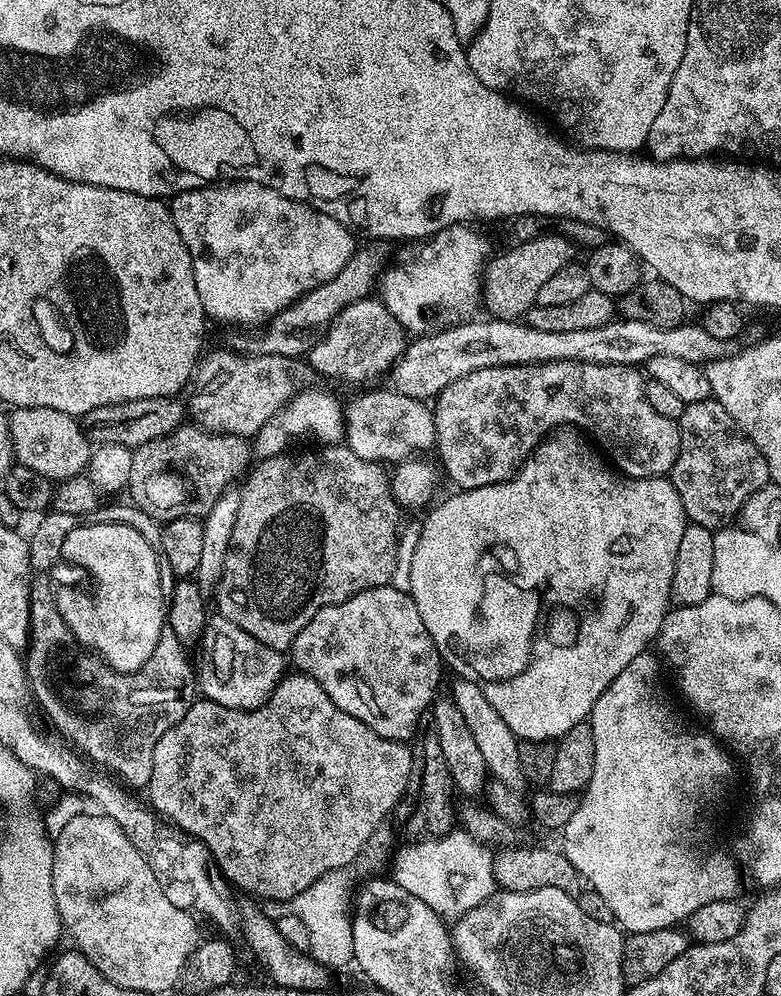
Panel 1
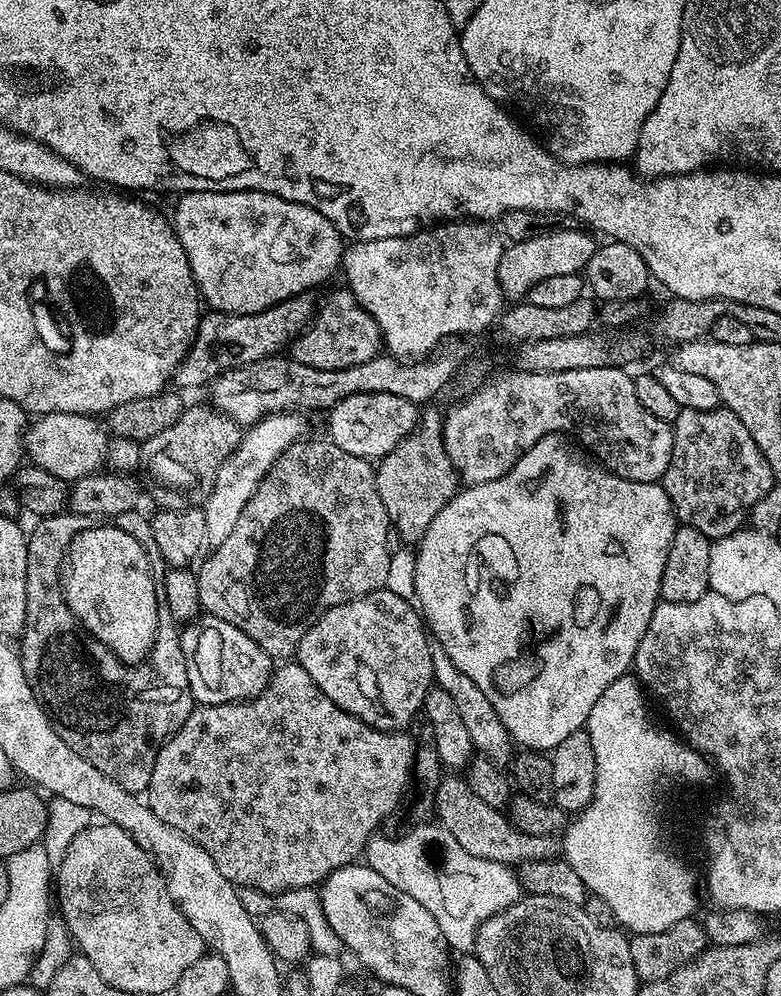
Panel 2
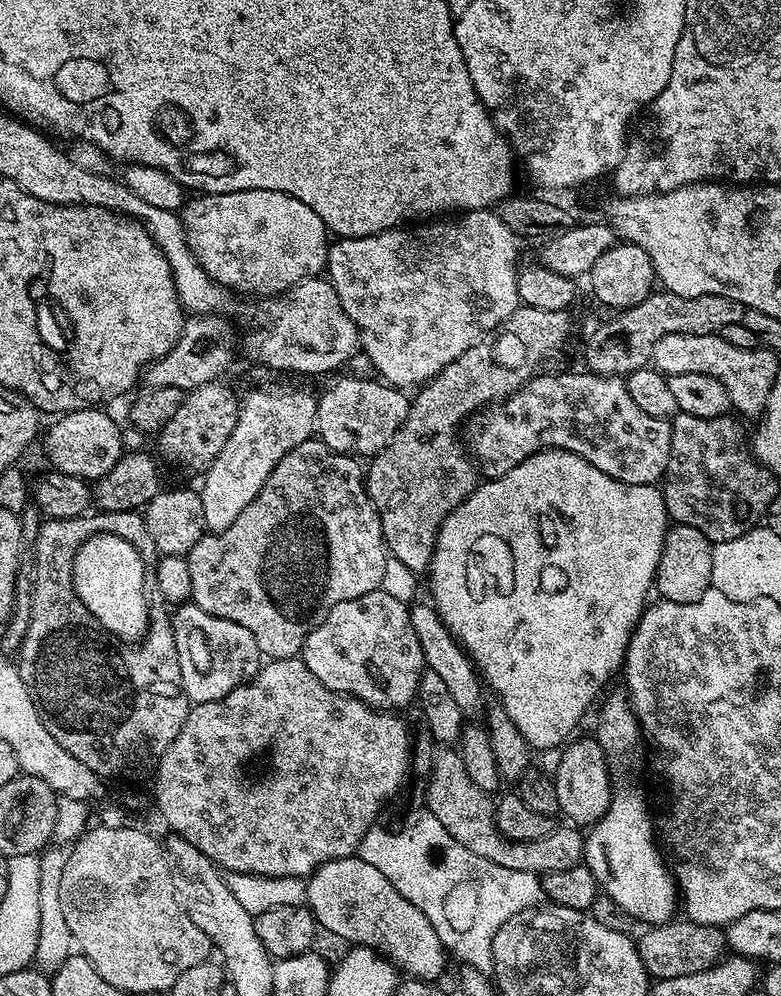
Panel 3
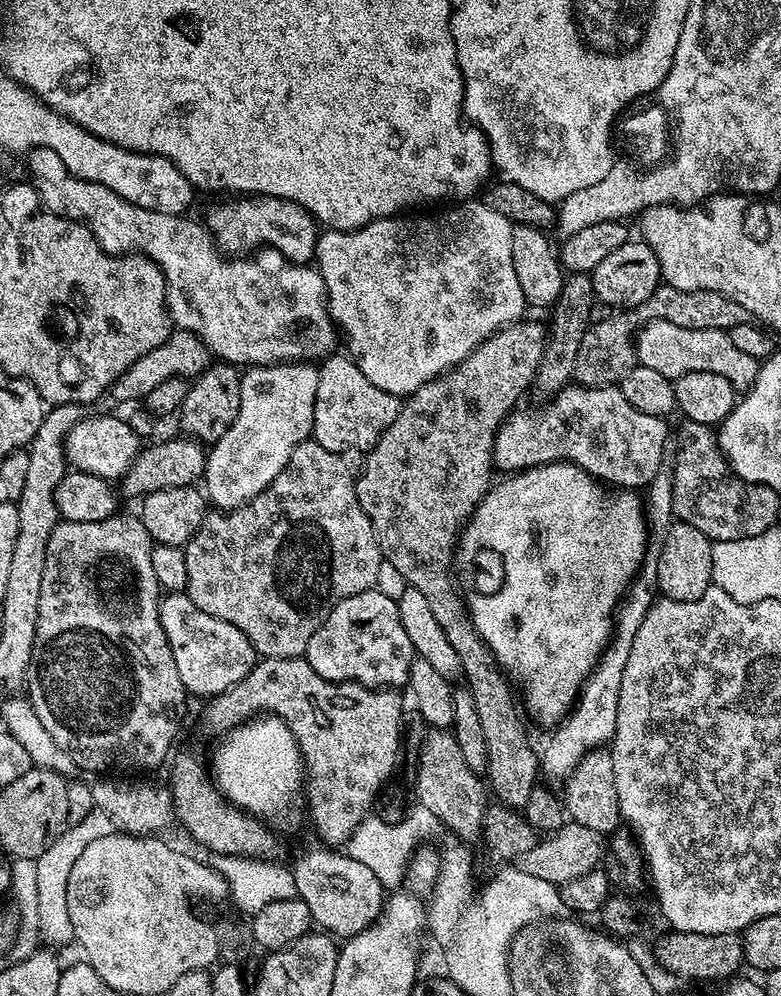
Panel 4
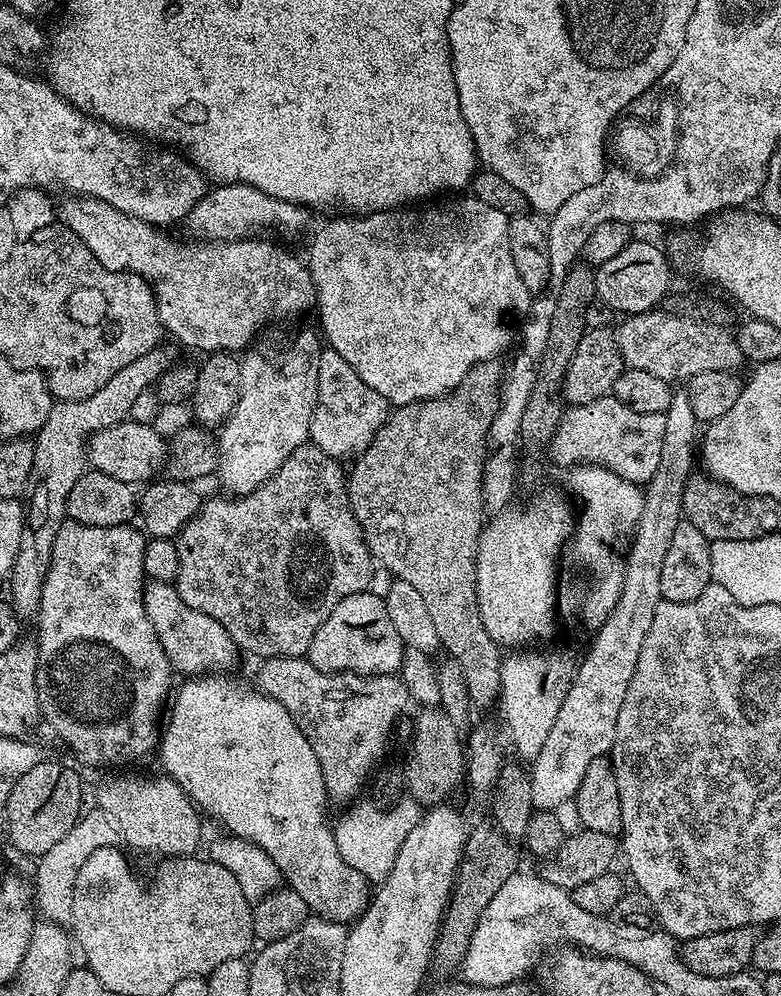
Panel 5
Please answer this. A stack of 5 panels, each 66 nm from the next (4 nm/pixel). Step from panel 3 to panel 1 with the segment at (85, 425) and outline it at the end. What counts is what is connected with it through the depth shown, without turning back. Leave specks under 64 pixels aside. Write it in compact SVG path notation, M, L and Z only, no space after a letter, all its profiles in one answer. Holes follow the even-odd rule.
M18 408L9 415L8 425L15 463L38 470L53 482L81 475L87 469L93 445L77 417L49 408Z

